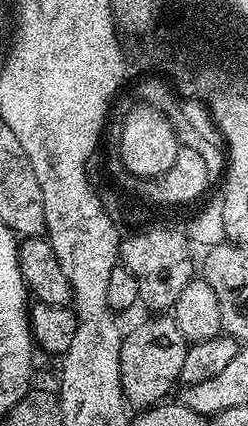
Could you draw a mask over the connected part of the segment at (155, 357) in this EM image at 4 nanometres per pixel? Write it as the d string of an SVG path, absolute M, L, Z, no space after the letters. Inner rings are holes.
M166 313L150 317L147 323L139 325L135 331L127 330L120 349L120 377L122 393L131 408L145 409L163 402L180 380L180 369L184 366L184 353L188 341L176 325L176 321Z

